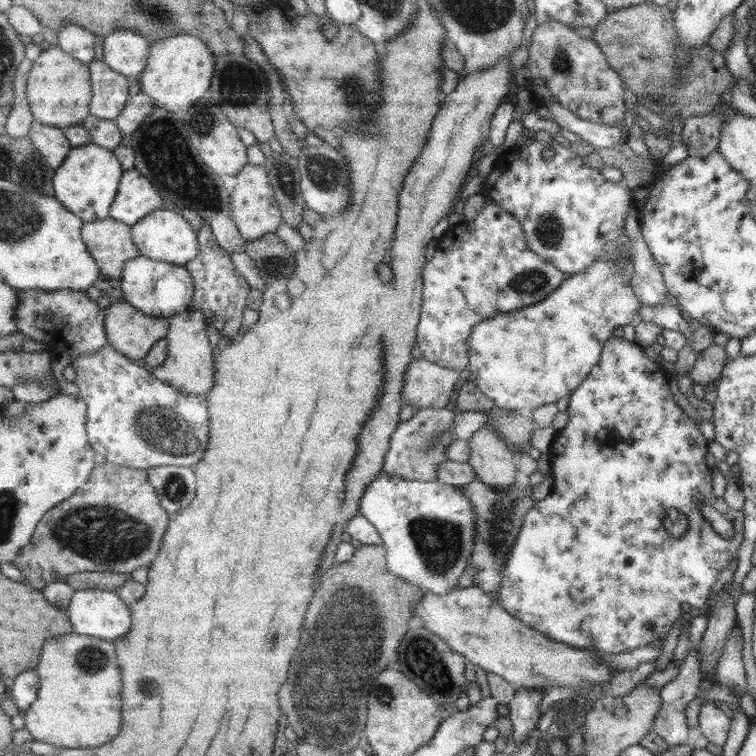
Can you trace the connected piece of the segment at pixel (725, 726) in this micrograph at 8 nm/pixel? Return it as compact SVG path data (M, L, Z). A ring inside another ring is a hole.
M703 702L700 707L699 729L708 742L723 746L730 730L730 719L712 702Z

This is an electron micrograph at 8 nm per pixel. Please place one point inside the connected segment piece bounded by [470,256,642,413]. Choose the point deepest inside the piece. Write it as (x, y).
(523, 359)

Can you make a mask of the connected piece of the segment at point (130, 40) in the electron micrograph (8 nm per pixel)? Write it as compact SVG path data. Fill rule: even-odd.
M118 30L104 41L105 62L116 72L134 79L148 67L152 42L134 30Z

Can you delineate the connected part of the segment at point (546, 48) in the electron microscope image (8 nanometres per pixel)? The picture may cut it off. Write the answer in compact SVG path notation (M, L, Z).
M550 21L533 25L528 48L531 82L535 78L544 78L555 100L583 122L591 121L612 127L624 124L627 110L625 86L593 40L582 38L564 23Z

